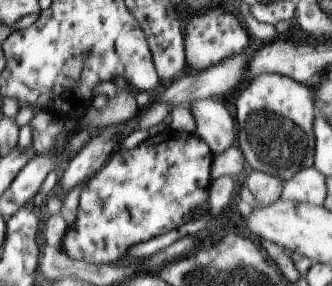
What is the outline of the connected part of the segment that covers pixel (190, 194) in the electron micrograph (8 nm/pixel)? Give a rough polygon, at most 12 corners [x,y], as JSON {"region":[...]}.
{"region":[[169,127],[120,144],[62,249],[111,265],[193,219],[211,148]]}

